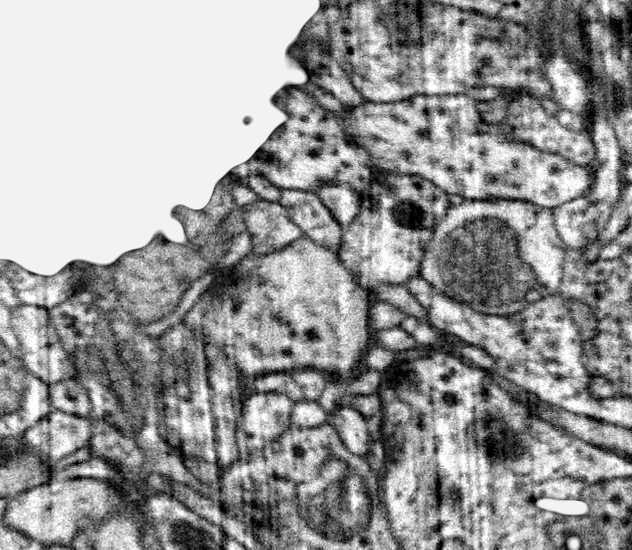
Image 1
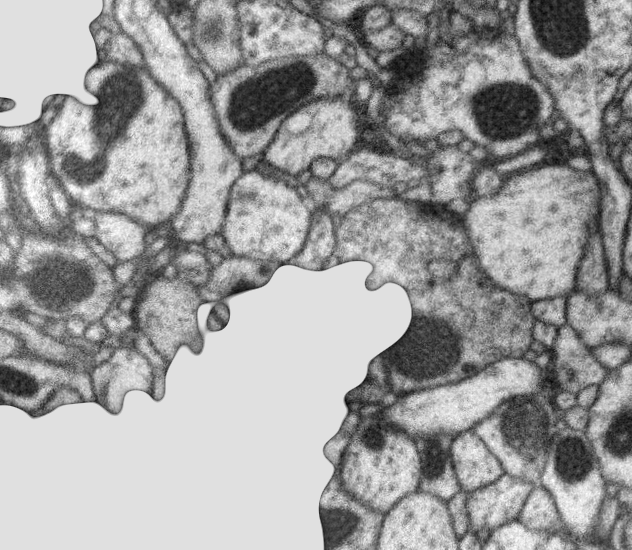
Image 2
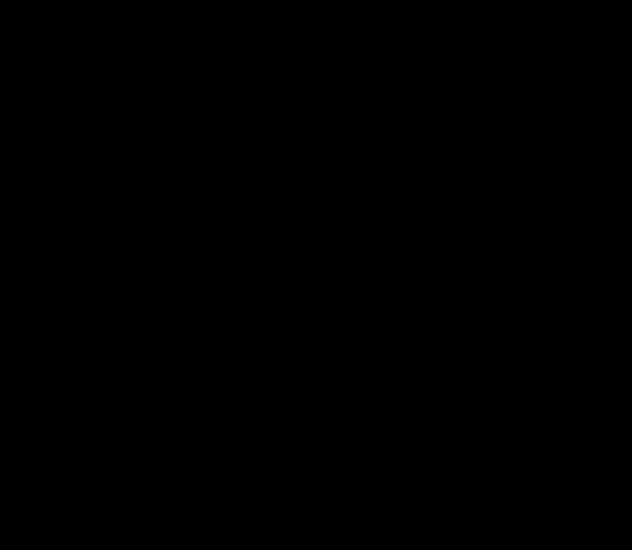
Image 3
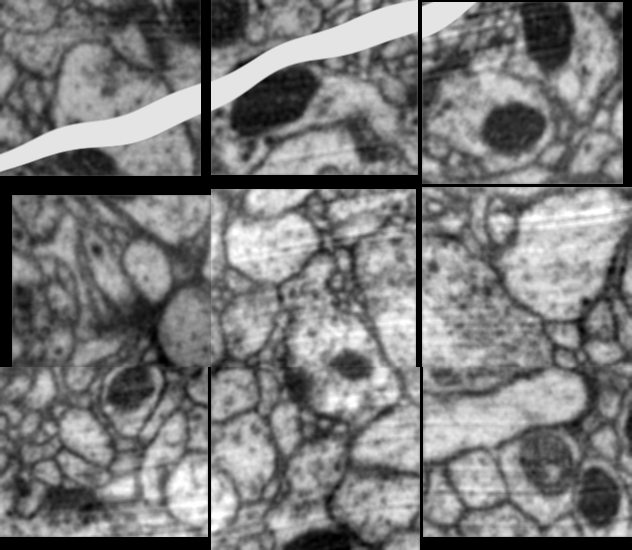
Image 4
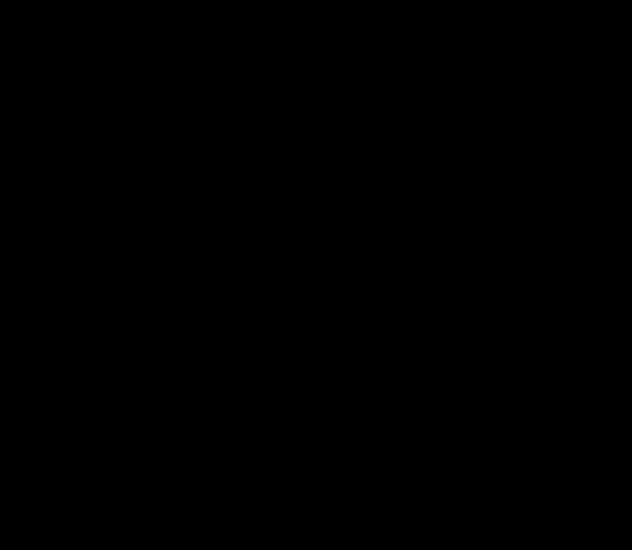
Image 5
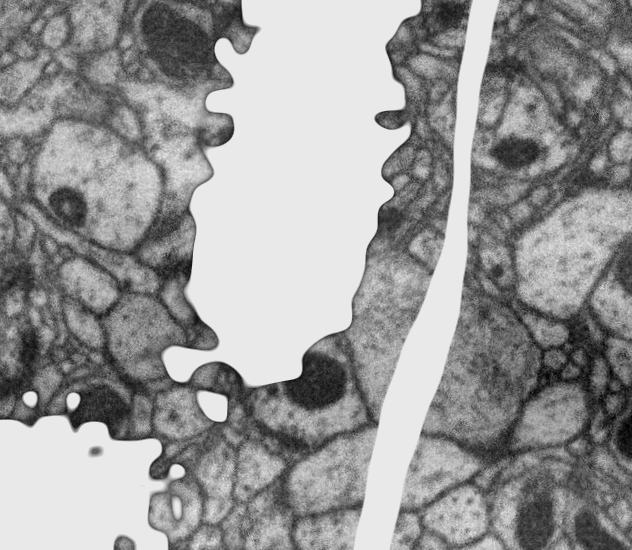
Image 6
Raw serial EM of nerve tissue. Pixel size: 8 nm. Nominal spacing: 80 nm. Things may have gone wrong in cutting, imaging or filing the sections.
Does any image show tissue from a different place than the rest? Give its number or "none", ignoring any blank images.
1

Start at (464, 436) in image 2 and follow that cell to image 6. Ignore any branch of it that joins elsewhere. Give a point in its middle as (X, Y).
(462, 516)

